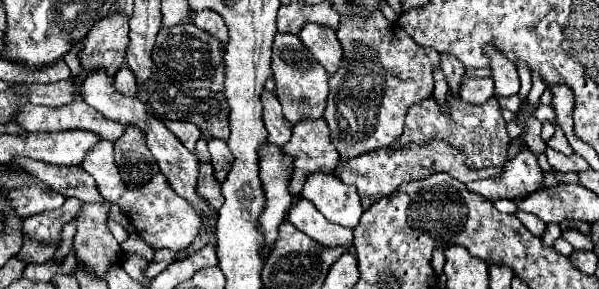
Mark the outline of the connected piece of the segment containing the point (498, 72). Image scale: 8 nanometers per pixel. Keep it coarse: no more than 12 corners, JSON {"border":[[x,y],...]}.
{"border":[[494,47],[484,53],[492,61],[496,95],[516,95],[520,79],[514,63]]}

